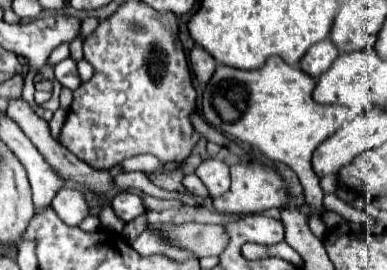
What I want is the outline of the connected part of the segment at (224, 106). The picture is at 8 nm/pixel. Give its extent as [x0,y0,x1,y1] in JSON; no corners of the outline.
[201,56,347,240]

